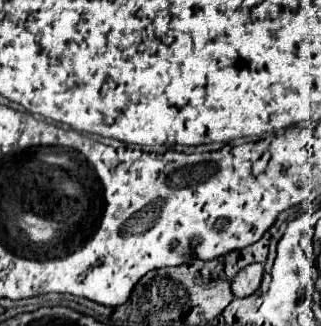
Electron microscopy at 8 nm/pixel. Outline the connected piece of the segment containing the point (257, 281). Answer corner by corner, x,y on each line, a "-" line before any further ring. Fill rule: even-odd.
253,263
245,269
241,269
237,273
237,277
233,279
233,295
239,299
253,295
261,287
261,277
263,277
263,265
261,263

